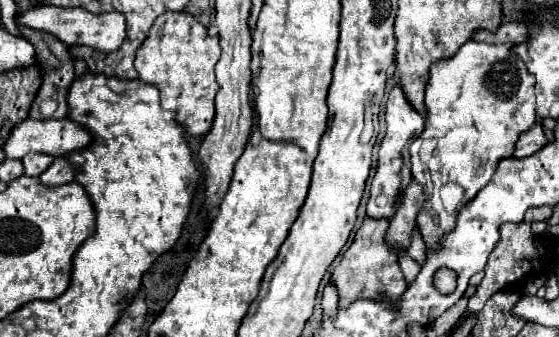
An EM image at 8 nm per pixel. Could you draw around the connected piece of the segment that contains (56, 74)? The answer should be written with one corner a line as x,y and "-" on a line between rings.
19,26
25,38
33,42
37,48
37,58
43,66
43,84
39,88
39,94
31,106
29,116
31,118
43,118
39,112
39,102
43,98
53,98
57,100
57,112
55,118
65,118
69,114
69,104
67,104
67,90
75,78
75,68
73,60
69,56
69,50
65,44
61,44
55,36
29,30
25,26

